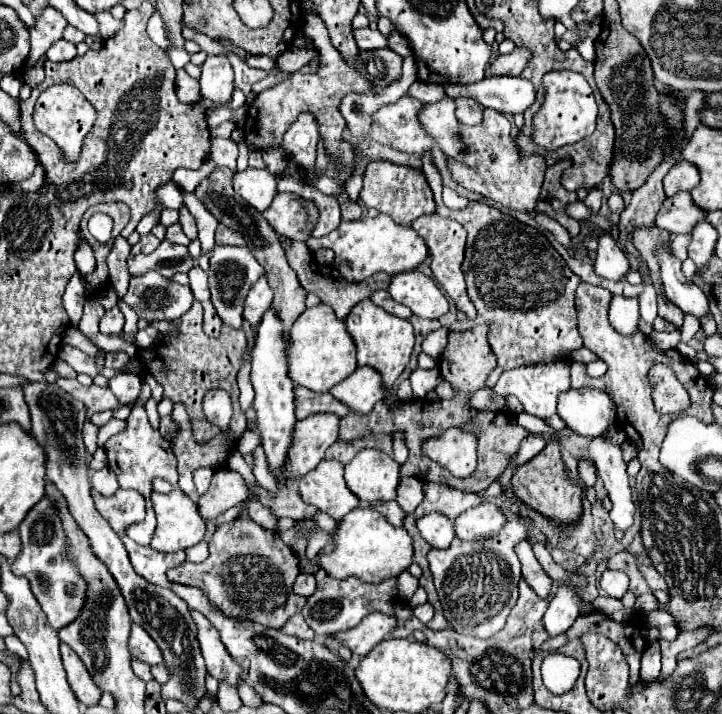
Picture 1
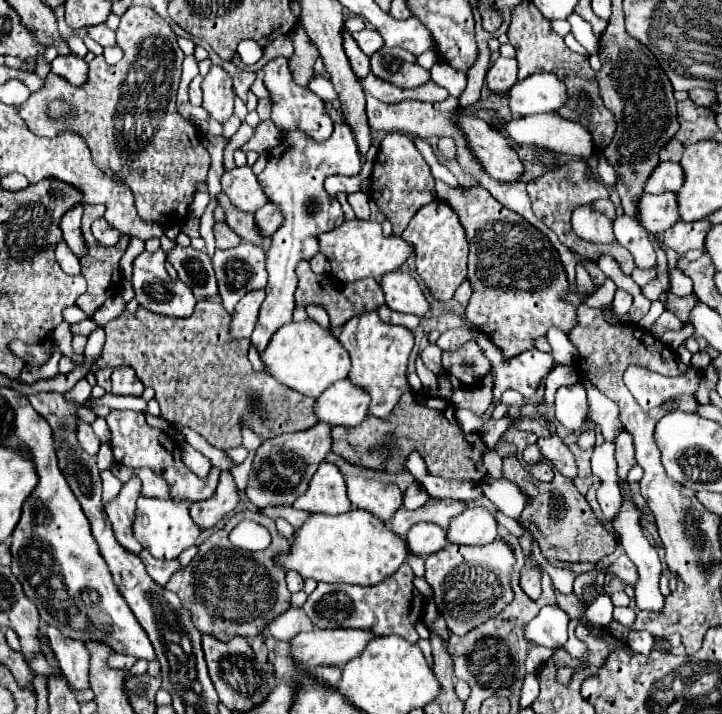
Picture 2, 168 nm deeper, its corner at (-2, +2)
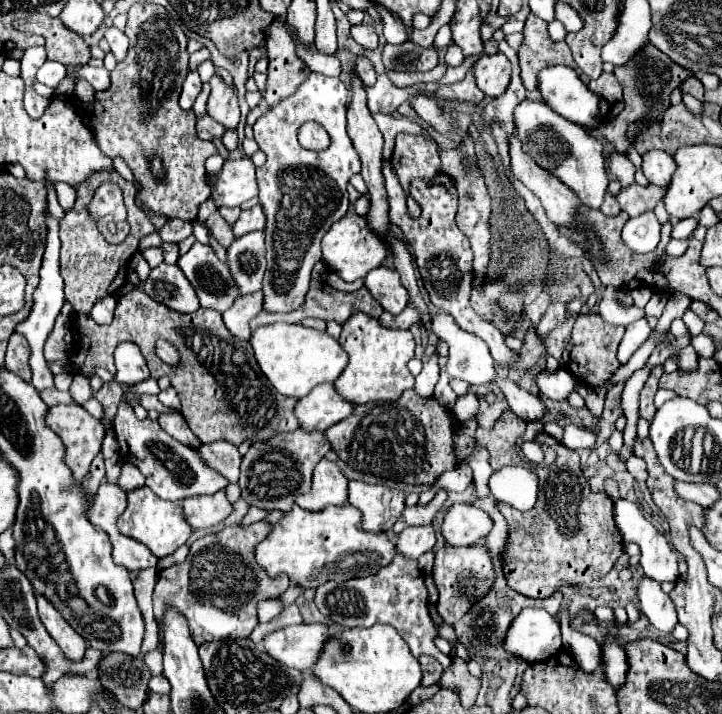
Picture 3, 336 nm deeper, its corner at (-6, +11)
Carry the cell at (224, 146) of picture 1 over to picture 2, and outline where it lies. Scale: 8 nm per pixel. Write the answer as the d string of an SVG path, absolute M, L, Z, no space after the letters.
M263 120L263 122L255 128L255 136L253 136L247 144L243 144L240 150L267 154L267 152L271 152L271 150L281 142L281 138L283 138L283 136L281 136L279 130L275 128L275 124L273 124L271 120Z

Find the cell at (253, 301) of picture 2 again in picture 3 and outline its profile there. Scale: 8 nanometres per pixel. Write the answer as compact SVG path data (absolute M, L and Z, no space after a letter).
M251 293L251 295L243 295L239 297L239 301L235 301L225 313L223 313L223 321L227 325L227 329L241 341L249 341L251 337L251 329L249 329L249 321L263 309L263 293Z

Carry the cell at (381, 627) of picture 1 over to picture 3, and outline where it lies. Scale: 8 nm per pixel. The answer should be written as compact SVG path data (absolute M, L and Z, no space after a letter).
M301 623L285 629L277 629L263 639L263 651L275 661L299 669L309 671L315 665L315 657L319 657L319 649L323 649L323 641L327 641L329 627L321 623Z

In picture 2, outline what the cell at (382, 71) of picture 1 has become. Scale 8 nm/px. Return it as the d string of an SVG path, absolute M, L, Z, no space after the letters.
M383 46L371 56L371 72L399 88L417 88L429 82L429 70L415 62L415 56L403 48Z

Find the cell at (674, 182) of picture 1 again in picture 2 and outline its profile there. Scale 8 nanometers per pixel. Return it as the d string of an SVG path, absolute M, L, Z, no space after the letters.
M661 162L655 168L655 174L651 174L651 178L647 180L645 192L651 194L663 194L667 190L677 192L685 182L685 172L681 168L681 164L675 162Z

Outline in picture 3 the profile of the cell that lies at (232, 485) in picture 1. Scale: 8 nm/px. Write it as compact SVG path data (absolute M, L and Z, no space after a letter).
M219 491L211 497L189 497L181 503L181 507L191 529L211 529L233 511L225 491Z

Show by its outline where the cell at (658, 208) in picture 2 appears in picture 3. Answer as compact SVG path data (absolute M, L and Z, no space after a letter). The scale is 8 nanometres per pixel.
M637 183L621 189L615 195L621 211L625 211L629 217L637 217L639 213L653 209L657 201L663 199L663 189L659 189L657 185L649 185L649 187L641 187Z

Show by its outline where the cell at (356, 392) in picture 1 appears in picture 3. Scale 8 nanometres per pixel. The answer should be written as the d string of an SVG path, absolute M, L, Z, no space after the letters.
M331 383L317 385L307 397L301 397L295 405L295 417L303 431L325 431L337 421L349 417L351 409L353 405L347 405L347 401L339 401L339 397L335 397L335 387Z

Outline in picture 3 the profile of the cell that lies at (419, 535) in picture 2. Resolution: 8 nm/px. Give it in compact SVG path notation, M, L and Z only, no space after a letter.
M431 525L407 527L397 537L397 551L407 559L419 559L419 555L431 551L435 545L435 531Z

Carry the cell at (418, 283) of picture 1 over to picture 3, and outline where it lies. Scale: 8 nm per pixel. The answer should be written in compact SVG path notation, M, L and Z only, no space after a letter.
M387 263L367 273L365 287L391 315L399 315L409 305L409 293L401 285L399 273Z

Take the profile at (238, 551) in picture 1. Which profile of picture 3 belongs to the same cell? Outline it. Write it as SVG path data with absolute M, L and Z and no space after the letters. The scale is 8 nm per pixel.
M257 521L247 529L241 525L225 527L219 533L193 541L187 559L179 565L163 569L159 573L153 593L153 613L159 625L159 651L163 651L163 615L165 607L175 607L189 625L191 637L197 645L221 639L249 637L257 625L257 601L279 597L287 587L287 577L271 579L259 565L255 565L253 549L267 537L271 525Z

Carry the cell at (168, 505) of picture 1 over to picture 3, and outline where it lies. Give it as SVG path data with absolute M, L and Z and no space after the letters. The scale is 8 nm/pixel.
M139 487L127 493L127 509L119 515L117 529L123 535L147 545L149 551L159 559L171 555L175 549L185 545L191 535L191 527L187 525L187 521L183 521L183 509L173 501L163 501L155 497L155 493L151 493L151 489L147 487Z

